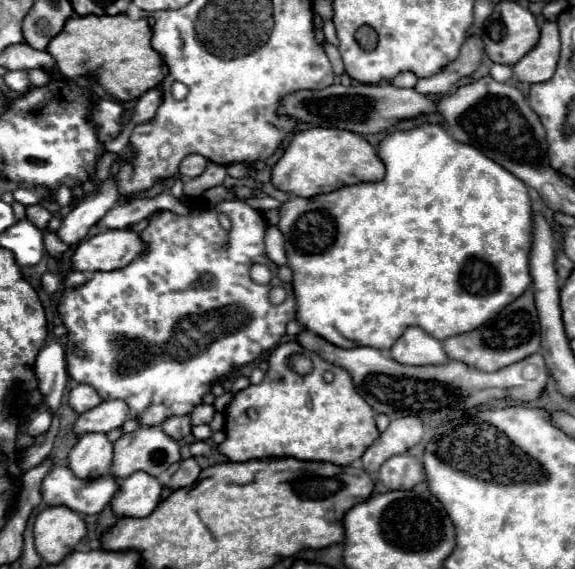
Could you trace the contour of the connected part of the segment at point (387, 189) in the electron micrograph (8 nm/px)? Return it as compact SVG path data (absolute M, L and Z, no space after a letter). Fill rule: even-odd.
M421 124L411 130L395 130L393 134L387 134L377 146L377 156L385 164L383 180L343 186L335 192L317 194L313 198L291 198L281 206L281 220L277 226L285 234L287 258L289 266L293 268L297 318L307 330L319 334L321 338L341 348L371 346L379 350L389 350L393 346L393 340L397 340L397 336L401 336L401 332L405 332L405 328L409 326L419 326L433 338L445 340L449 336L457 336L461 332L469 332L481 326L485 320L493 318L497 312L501 312L501 308L505 308L505 304L511 304L517 296L521 296L521 292L531 286L529 252L533 244L533 204L527 186L515 176L511 176L505 168L491 162L485 154L481 154L481 158L471 158L469 154L481 152L471 144L457 142L453 136L449 136L443 124ZM485 244L493 244L491 254L485 254Z

